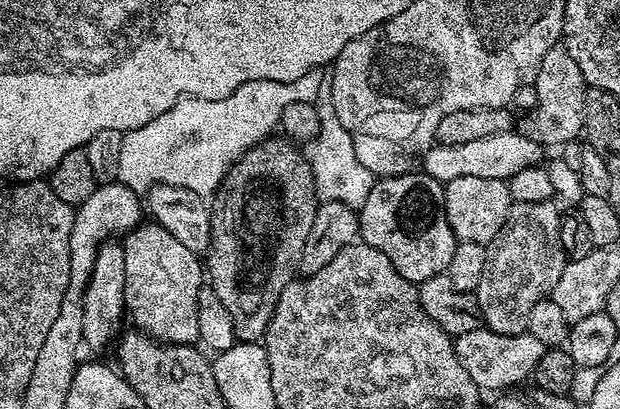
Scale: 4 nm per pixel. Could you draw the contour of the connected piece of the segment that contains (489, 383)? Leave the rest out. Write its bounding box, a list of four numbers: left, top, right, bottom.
[454,325,546,393]

